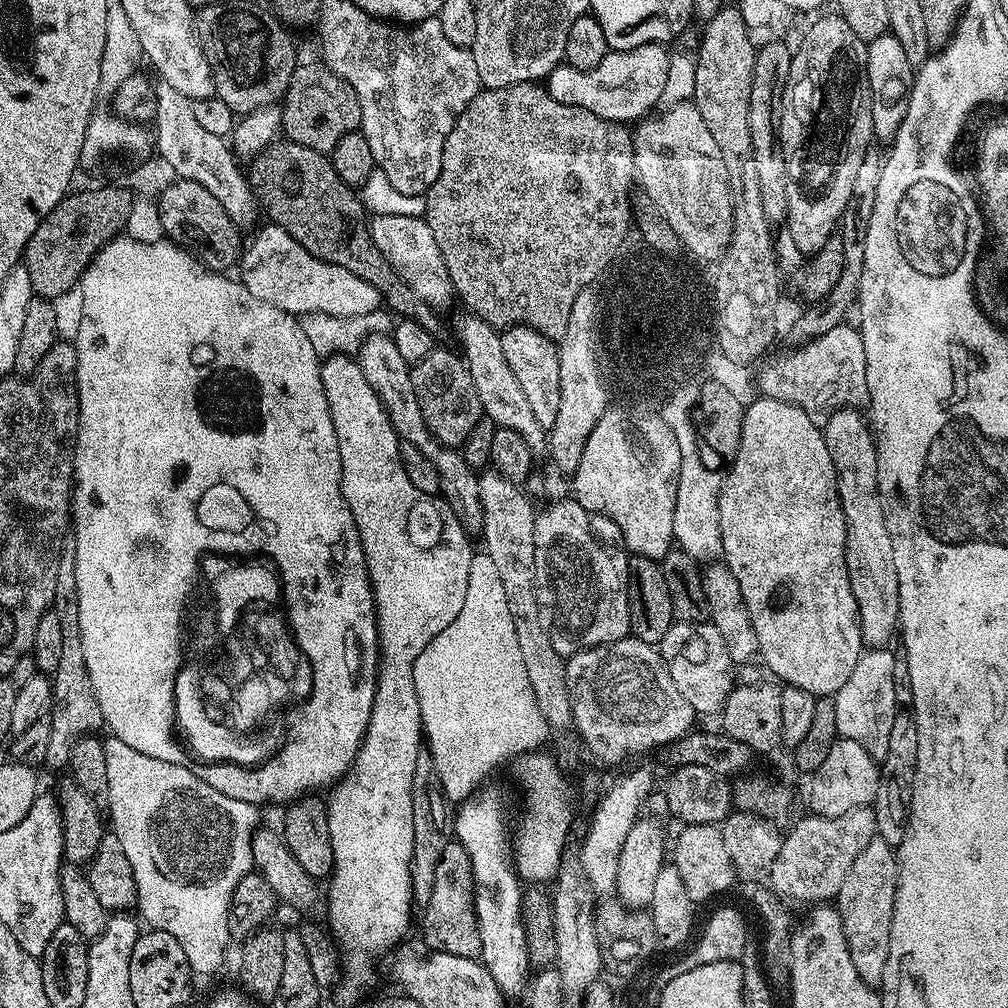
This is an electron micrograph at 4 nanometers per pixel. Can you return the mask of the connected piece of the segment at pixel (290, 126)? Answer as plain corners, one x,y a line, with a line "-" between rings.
308,64
305,68
304,65
297,67
296,73
293,74
282,101
284,113
282,132
289,141
300,143
310,150
330,154
334,146
342,142
342,138
359,129
362,106
350,82
331,72
327,66
317,64

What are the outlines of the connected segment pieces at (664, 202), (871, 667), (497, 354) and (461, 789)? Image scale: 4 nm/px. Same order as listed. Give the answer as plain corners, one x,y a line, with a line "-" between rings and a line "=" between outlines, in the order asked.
685,102
682,104
671,105
661,116
653,115
651,118
644,118
635,125
634,128
634,143
636,145
636,176
638,184
642,187
643,195
648,196
654,206
664,215
664,220
670,222
670,226
674,226
674,234
678,234
681,245
685,249
688,248
697,256
697,261
709,262
718,259
724,255
724,251
730,246
732,241
732,231
734,230
734,202
730,194
730,178
726,176
726,166
722,162
722,150
718,150
717,144
714,143
714,138
710,135
710,129
706,127
706,122
702,122
702,114
698,114
695,103
=
872,646
861,651
854,671
834,697
834,722
838,722
837,737
858,742
877,762
883,760
890,743
890,729
898,711
894,694
894,666
897,653
884,646
=
464,314
464,317
454,324
454,330
459,343
464,343
463,355
466,357
468,372
478,390
480,405
484,407
484,416
497,428
509,428
522,434
522,438
526,438
526,446
530,446
533,453
543,453
546,448
546,429
538,423
538,418
534,418
534,410
530,410
526,394
522,391
522,386
518,386
514,370
510,370
510,365
506,362
500,332
491,328
482,317
471,314
=
477,551
472,557
466,602
462,602
458,618
454,618
454,622
450,622
450,626
435,636
422,654
418,654
412,669
426,748
432,753
444,796
450,802
465,800
471,792
475,792
491,777
488,775
495,770
496,764
511,756
516,758
543,749
548,736
550,740
548,723
546,718
542,718
538,698
534,698
534,686
530,686
530,677
522,662
514,618
510,618
510,606
506,602
506,589
502,586
498,566
494,566
494,558
490,558
487,551

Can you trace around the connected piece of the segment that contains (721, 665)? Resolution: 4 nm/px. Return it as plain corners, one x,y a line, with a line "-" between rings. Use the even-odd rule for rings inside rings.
673,622
670,630
666,630
666,638
660,640
658,651
666,670
670,670
670,678
674,678
674,686
678,686
678,694
690,702
693,713
719,713
723,709
734,687
734,665
730,650
726,650
726,642
722,642
722,634
718,634
718,626
710,622

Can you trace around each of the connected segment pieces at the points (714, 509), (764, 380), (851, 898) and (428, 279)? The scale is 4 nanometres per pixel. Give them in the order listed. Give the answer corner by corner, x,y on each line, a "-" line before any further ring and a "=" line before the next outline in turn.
680,456
680,477
676,487
673,541
697,562
716,562
722,556
722,530
718,518
721,473
707,468
705,457
=
850,324
834,326
822,338
793,347
788,357
769,355
759,365
760,374
758,368
759,393
790,402
817,422
827,421
840,408
863,405
868,399
866,346
862,346
859,327
=
871,840
866,850
858,854
854,866
850,866
850,874
846,874
842,890
838,890
834,907
842,918
842,930
846,934
850,959
858,969
858,974
862,974
865,982
873,986
879,985
886,970
886,958
890,954
890,930
895,897
895,851
884,840
=
382,214
372,216
370,222
373,245
381,251
386,262
409,284
418,297
437,310
443,310
454,300
452,279
444,255
438,248
438,242
434,240
434,230
430,230
427,220
406,214

